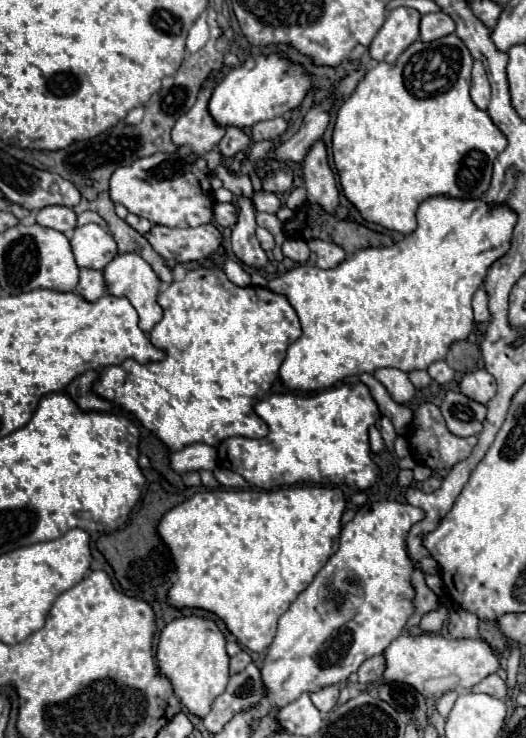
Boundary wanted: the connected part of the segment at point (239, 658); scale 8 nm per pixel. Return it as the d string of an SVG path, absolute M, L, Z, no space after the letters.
M241 650L237 656L231 658L231 674L241 672L249 662L251 662L251 656L249 656L245 650Z

